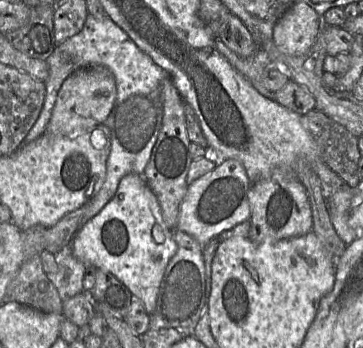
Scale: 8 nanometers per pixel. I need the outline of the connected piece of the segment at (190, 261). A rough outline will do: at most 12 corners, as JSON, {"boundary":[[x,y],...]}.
{"boundary":[[178,247],[161,281],[151,330],[194,329],[208,305],[202,247]]}

